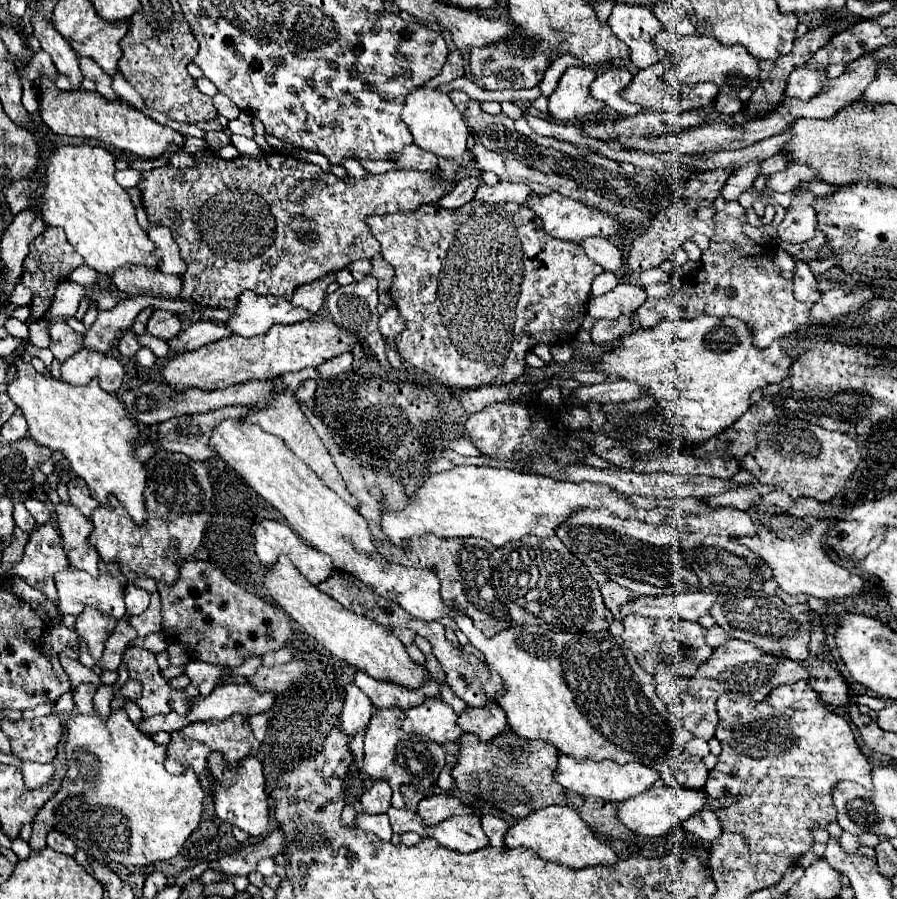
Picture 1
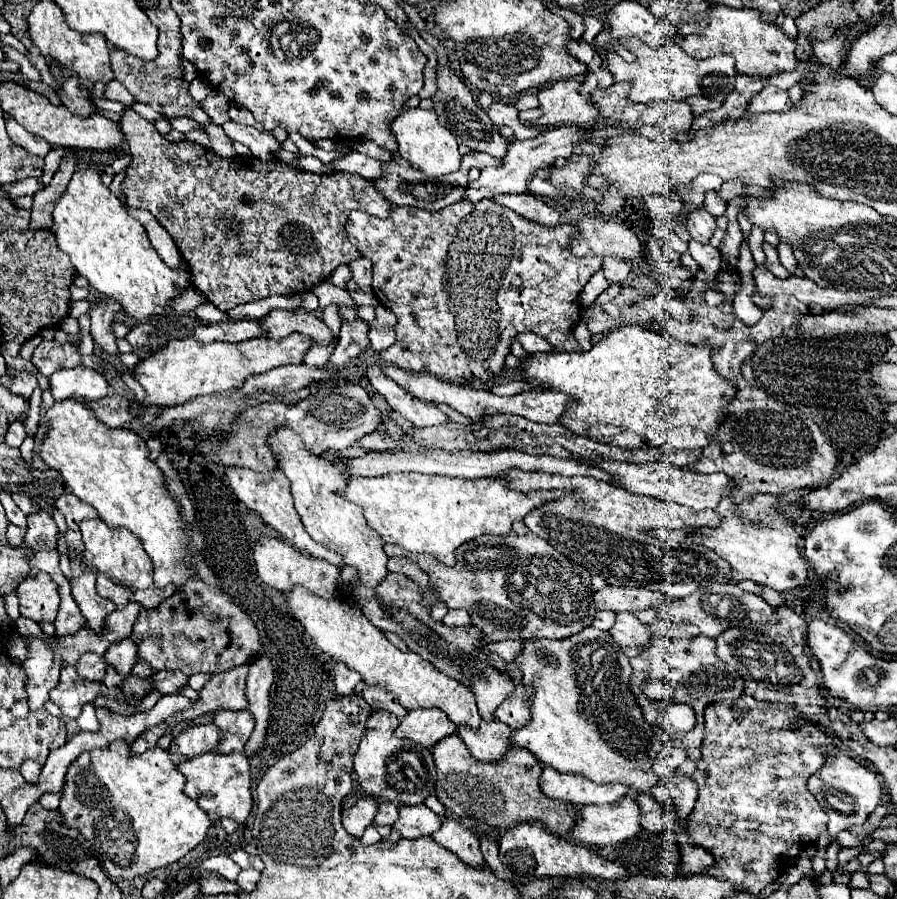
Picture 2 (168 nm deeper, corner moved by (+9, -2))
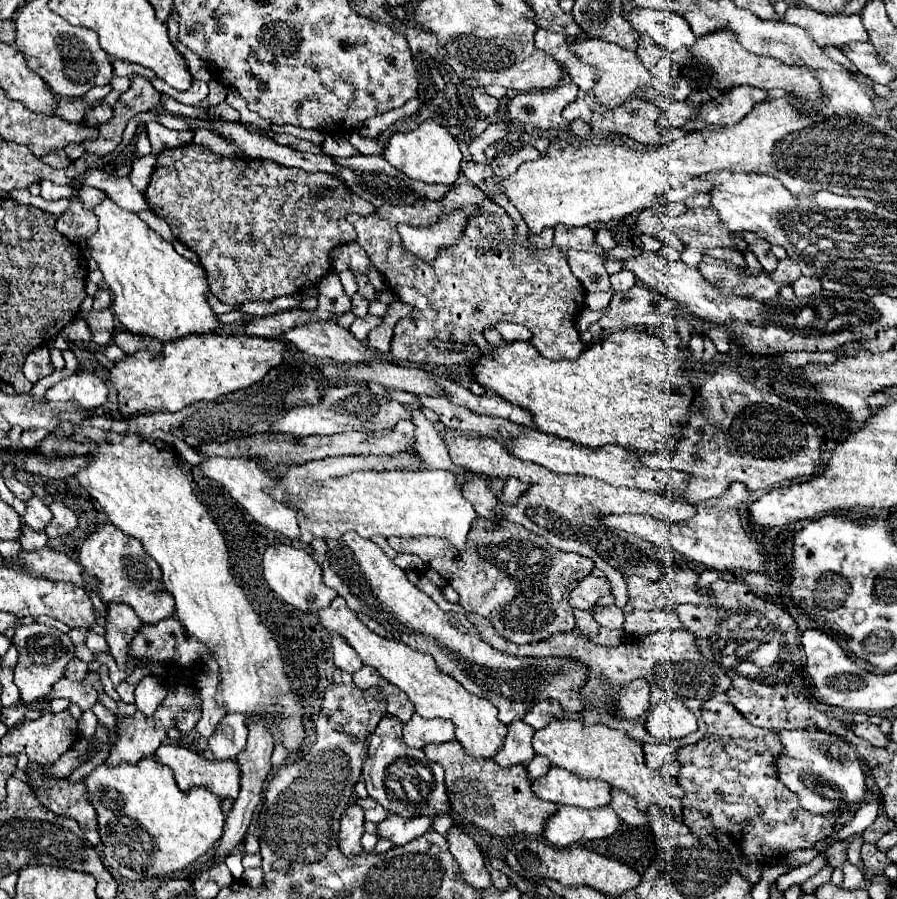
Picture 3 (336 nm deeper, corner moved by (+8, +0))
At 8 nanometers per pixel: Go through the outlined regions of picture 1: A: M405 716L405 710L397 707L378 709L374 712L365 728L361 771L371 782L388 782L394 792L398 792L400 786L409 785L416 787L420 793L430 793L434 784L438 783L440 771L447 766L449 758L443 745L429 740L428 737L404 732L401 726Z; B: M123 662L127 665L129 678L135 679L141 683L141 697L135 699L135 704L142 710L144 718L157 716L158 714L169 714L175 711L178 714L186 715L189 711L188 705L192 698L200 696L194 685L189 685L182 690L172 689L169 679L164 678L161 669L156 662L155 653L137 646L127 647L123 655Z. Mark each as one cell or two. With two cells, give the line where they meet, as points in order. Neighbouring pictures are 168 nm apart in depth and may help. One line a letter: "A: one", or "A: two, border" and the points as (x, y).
A: one
B: one

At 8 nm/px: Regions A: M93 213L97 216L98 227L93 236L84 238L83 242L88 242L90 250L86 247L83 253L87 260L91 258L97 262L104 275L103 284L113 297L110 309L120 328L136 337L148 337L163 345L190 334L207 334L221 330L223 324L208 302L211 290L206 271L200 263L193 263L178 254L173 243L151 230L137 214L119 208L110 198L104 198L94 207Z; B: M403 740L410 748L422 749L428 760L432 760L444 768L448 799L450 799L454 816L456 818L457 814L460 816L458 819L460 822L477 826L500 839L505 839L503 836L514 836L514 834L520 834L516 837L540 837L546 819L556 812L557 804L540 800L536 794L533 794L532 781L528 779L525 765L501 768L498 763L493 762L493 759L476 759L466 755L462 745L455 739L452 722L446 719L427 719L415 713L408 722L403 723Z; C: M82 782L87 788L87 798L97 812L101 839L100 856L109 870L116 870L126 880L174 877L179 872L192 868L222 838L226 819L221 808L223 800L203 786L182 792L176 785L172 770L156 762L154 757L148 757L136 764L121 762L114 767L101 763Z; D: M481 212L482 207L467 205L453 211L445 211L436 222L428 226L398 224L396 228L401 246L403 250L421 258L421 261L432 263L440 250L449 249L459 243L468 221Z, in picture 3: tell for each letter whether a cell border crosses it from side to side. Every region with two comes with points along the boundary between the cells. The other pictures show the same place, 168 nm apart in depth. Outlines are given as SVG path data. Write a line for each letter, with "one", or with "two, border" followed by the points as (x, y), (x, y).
A: one
B: two, border (454, 739), (452, 738), (441, 743), (428, 743), (421, 748)
C: one
D: one

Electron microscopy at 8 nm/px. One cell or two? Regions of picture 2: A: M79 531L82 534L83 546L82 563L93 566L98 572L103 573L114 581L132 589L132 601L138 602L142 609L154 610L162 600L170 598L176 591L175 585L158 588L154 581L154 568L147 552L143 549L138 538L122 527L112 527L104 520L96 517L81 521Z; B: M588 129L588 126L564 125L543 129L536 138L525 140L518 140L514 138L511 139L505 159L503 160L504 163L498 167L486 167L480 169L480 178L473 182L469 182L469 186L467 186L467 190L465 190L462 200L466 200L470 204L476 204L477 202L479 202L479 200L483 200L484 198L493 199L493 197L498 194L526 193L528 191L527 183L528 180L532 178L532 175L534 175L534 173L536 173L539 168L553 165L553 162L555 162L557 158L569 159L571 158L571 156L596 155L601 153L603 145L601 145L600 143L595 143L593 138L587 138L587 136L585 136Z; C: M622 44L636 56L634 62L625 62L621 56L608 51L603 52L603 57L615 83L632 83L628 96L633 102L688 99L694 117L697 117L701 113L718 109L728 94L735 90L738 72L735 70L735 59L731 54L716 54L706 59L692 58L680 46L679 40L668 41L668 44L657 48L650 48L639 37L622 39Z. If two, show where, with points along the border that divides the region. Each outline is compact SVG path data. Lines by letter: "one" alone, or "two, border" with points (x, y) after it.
A: one
B: one
C: two, border (687, 98), (690, 95), (699, 94), (716, 99), (720, 103)

